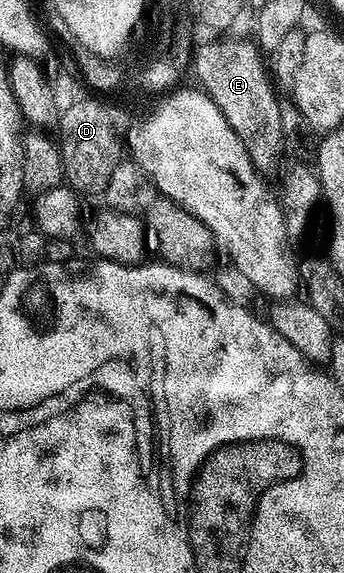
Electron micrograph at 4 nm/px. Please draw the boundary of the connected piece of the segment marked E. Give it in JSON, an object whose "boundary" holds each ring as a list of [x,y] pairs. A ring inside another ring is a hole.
{"boundary":[[[212,38],[216,39],[206,40],[200,48],[195,48],[191,56],[191,70],[196,70],[195,82],[212,98],[214,105],[218,105],[222,117],[230,121],[242,145],[246,145],[253,163],[268,163],[279,153],[280,146],[286,142],[286,136],[280,116],[282,103],[281,100],[276,100],[277,92],[274,90],[265,56],[251,38]]]}

